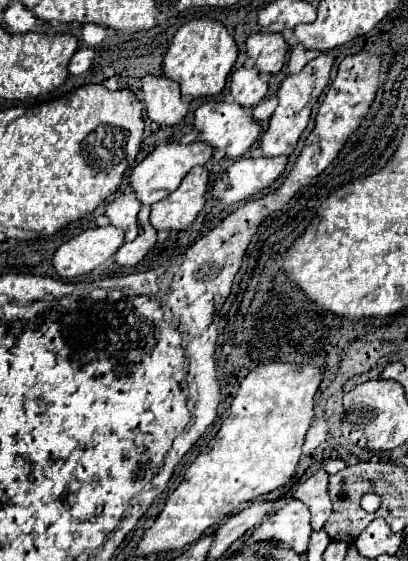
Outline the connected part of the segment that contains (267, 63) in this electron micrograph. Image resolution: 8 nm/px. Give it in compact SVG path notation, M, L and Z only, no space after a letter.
M256 33L246 41L248 57L254 61L254 67L262 75L280 73L286 59L286 41L280 33Z

